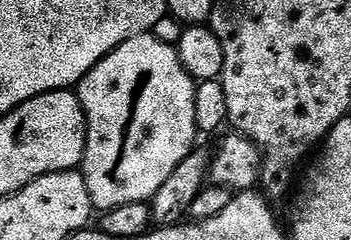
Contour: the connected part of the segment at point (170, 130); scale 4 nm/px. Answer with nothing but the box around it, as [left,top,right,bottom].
[78,34,198,210]

